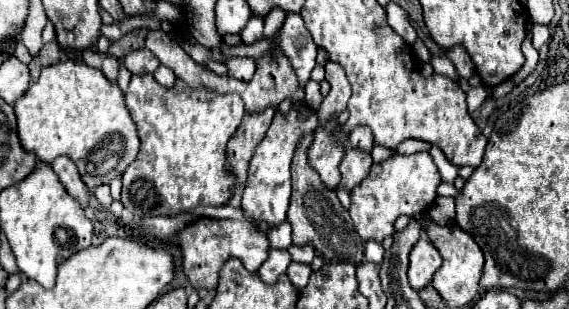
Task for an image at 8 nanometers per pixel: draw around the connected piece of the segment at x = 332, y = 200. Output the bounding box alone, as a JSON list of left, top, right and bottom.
[287,133,365,265]

